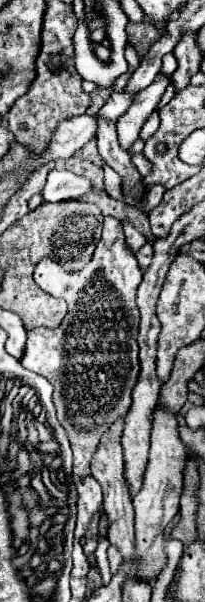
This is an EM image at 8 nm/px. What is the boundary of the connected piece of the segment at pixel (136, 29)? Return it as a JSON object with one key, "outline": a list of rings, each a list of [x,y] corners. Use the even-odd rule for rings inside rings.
{"outline":[[[128,23],[126,31],[128,31],[128,41],[134,45],[138,55],[144,55],[144,51],[148,51],[148,43],[160,37],[158,29],[150,23]]]}

